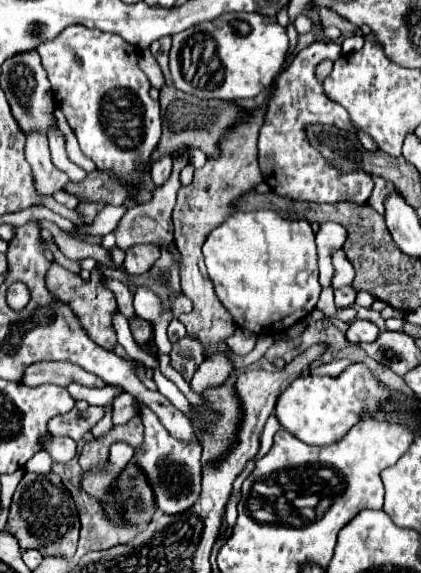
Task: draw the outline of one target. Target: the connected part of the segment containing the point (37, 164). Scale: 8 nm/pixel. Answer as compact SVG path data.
M42 133L26 135L26 159L32 167L36 193L40 193L42 197L52 197L68 183L68 175L54 167L50 159L48 139Z

